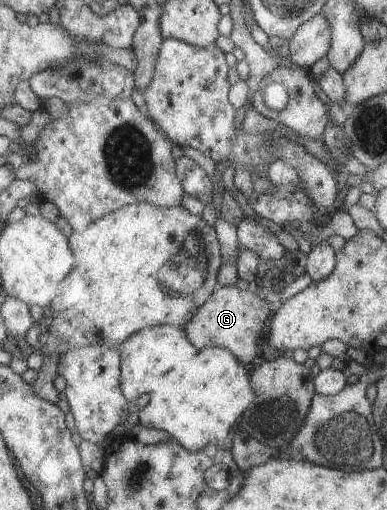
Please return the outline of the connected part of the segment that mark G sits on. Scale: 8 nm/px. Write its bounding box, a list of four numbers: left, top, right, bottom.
[183,285,270,364]

